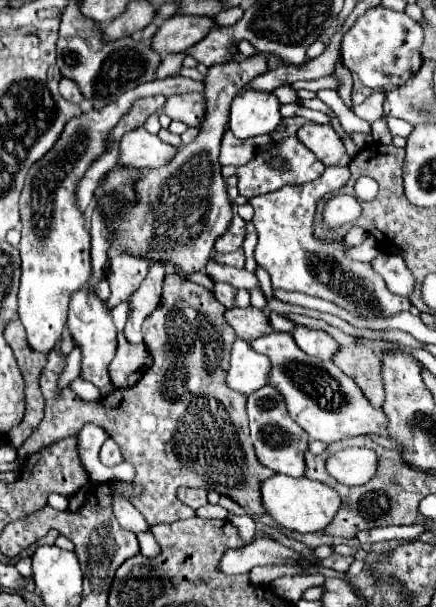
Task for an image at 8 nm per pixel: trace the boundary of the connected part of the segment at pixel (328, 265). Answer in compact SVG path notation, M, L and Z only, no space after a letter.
M327 166L325 172L313 182L301 186L283 186L279 190L251 198L249 202L255 210L253 224L259 236L255 260L263 268L267 268L271 284L275 288L297 290L309 296L325 298L363 318L379 318L393 312L409 310L411 308L409 298L391 294L383 278L373 272L371 264L351 262L341 252L343 244L321 244L313 236L315 204L325 194L339 190L343 184L347 184L347 180L349 180L347 166Z

